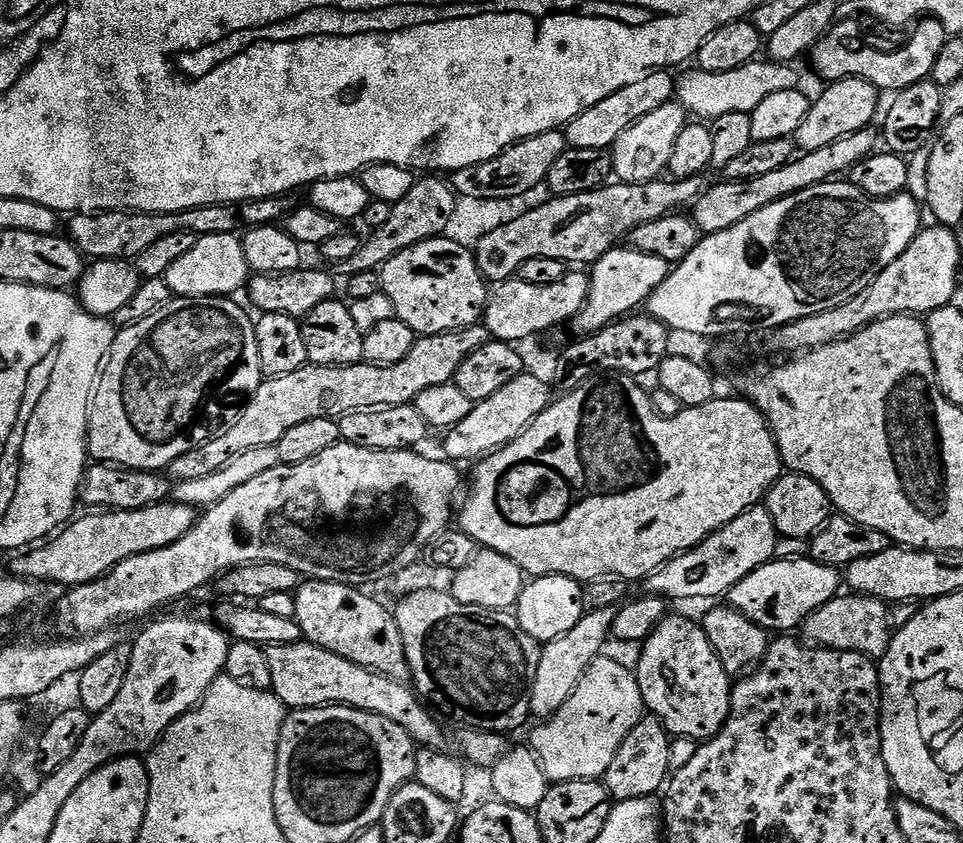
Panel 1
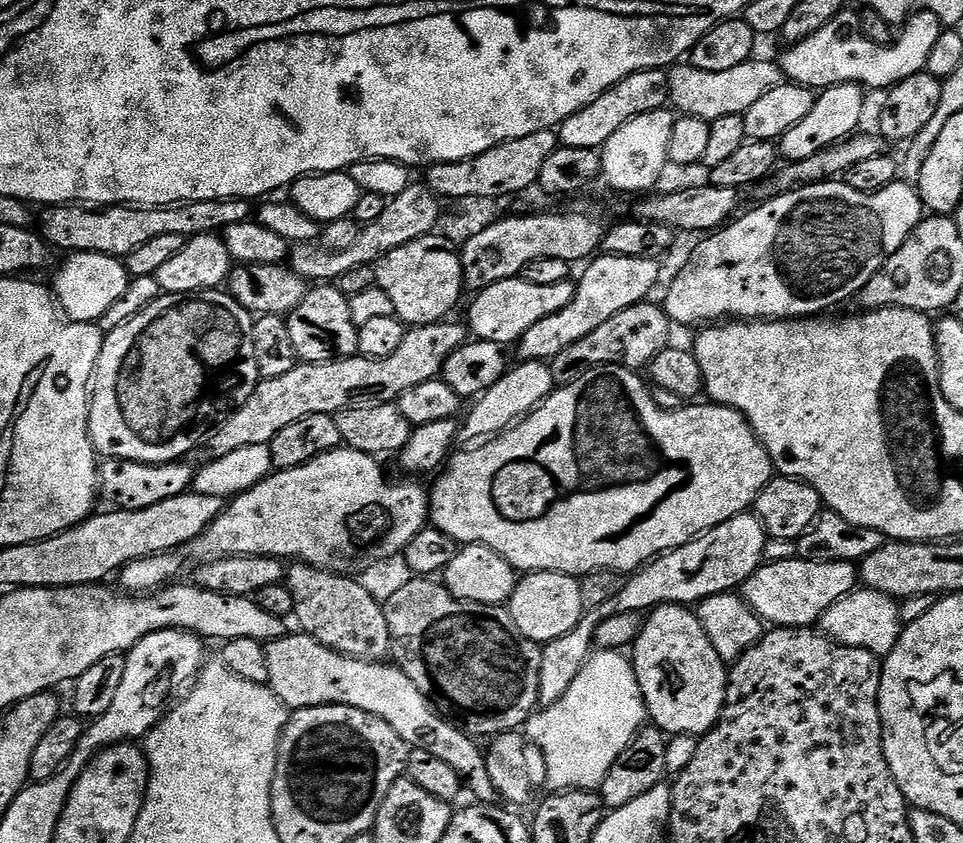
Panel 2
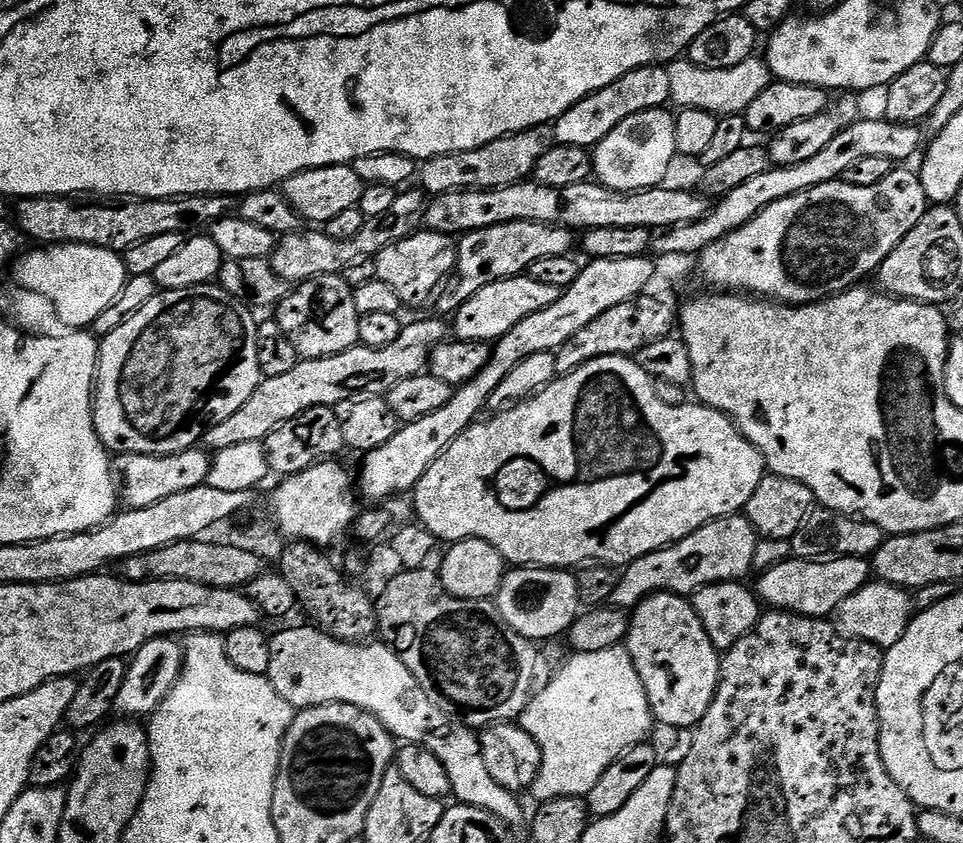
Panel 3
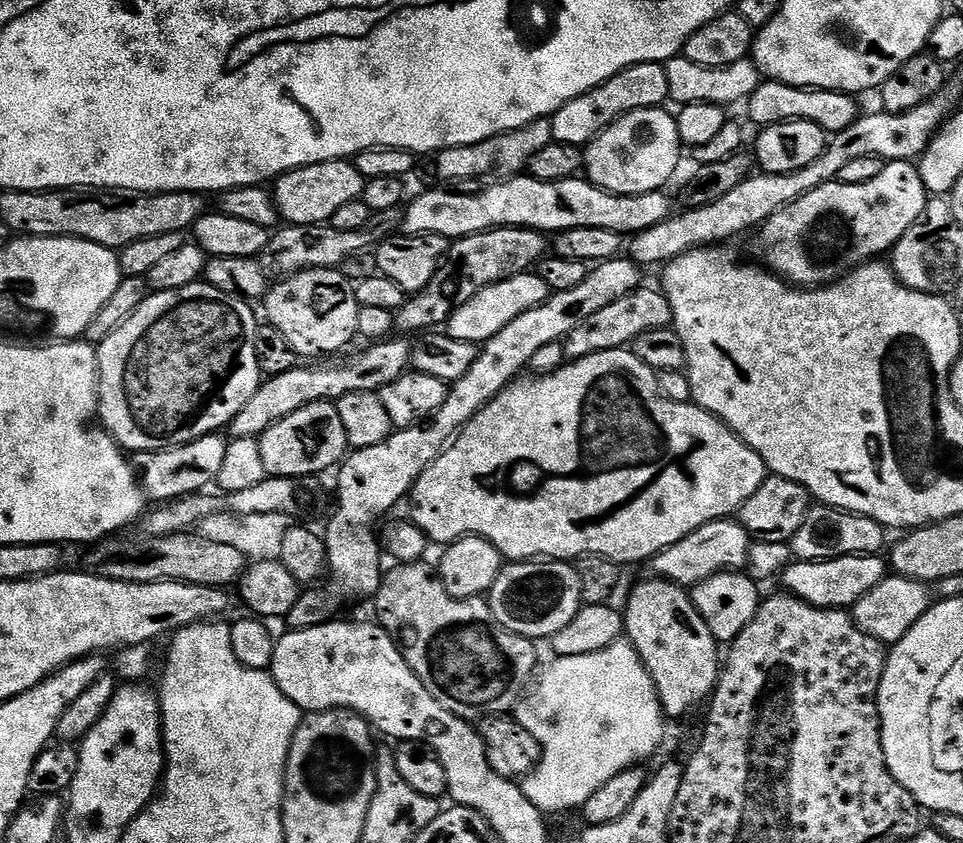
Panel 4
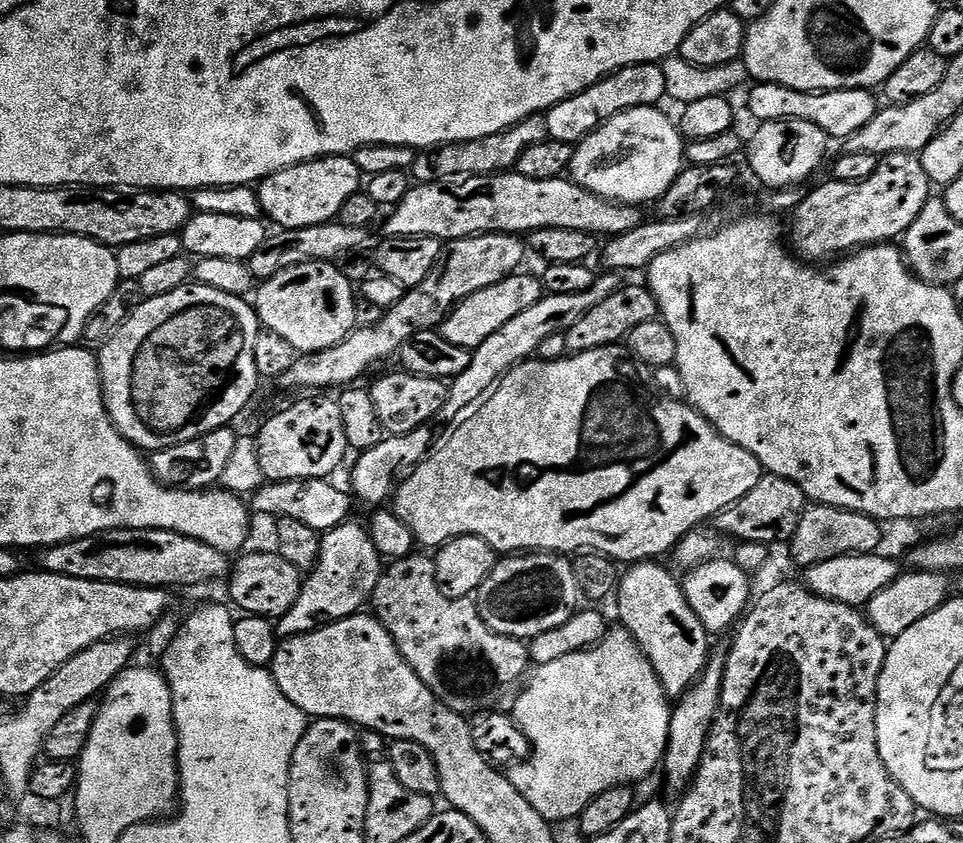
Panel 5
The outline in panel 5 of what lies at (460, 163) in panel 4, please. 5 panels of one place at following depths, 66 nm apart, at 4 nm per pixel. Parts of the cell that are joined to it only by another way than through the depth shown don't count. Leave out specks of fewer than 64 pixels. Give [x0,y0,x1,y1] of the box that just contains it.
[410,115,547,184]

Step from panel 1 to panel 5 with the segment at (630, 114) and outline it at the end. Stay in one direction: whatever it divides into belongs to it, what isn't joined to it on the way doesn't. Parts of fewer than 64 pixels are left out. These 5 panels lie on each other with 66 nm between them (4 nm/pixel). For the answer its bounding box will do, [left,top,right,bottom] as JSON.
[546,63,667,146]

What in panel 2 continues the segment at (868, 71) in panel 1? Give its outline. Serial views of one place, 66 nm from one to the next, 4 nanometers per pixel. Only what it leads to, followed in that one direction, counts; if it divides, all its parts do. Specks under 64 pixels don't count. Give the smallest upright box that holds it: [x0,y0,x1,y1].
[778,10,942,90]

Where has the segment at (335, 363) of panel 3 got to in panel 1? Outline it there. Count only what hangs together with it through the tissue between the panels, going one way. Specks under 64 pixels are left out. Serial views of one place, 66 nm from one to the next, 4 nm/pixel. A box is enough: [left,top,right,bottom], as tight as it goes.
[167,322,489,482]

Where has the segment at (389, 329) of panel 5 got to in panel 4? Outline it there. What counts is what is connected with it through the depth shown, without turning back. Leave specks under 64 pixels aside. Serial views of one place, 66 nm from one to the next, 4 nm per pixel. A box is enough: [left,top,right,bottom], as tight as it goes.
[396,228,545,334]

